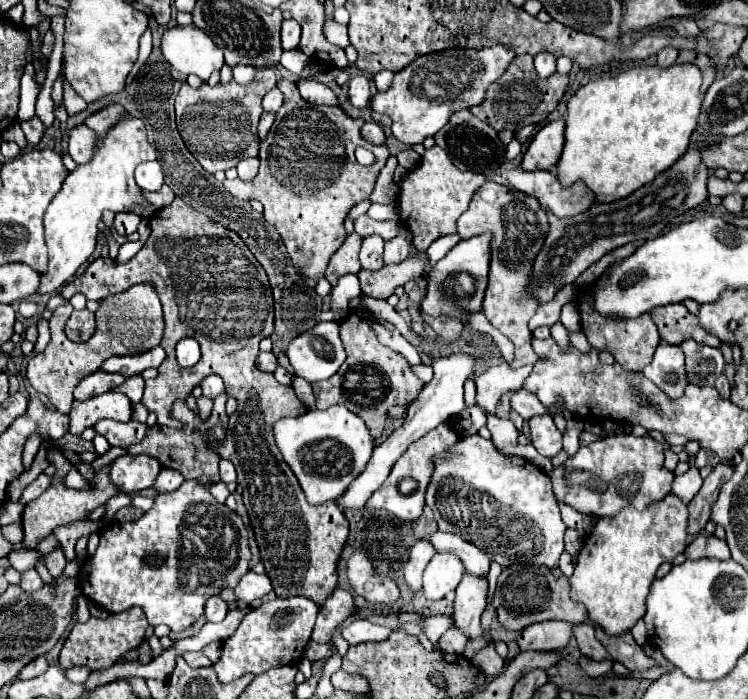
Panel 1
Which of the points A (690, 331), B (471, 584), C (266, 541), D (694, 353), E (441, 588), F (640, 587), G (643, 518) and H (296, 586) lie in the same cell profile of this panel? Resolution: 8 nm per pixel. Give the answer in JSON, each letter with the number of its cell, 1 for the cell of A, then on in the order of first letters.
{"A":1,"B":2,"C":3,"D":4,"E":5,"F":6,"G":6,"H":3}

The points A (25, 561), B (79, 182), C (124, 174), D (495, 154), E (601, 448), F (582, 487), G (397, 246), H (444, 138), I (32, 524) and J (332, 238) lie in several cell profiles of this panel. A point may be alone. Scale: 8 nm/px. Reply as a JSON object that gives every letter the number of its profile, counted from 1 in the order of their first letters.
{"A":1,"B":2,"C":2,"D":3,"E":4,"F":4,"G":5,"H":3,"I":6,"J":7}

